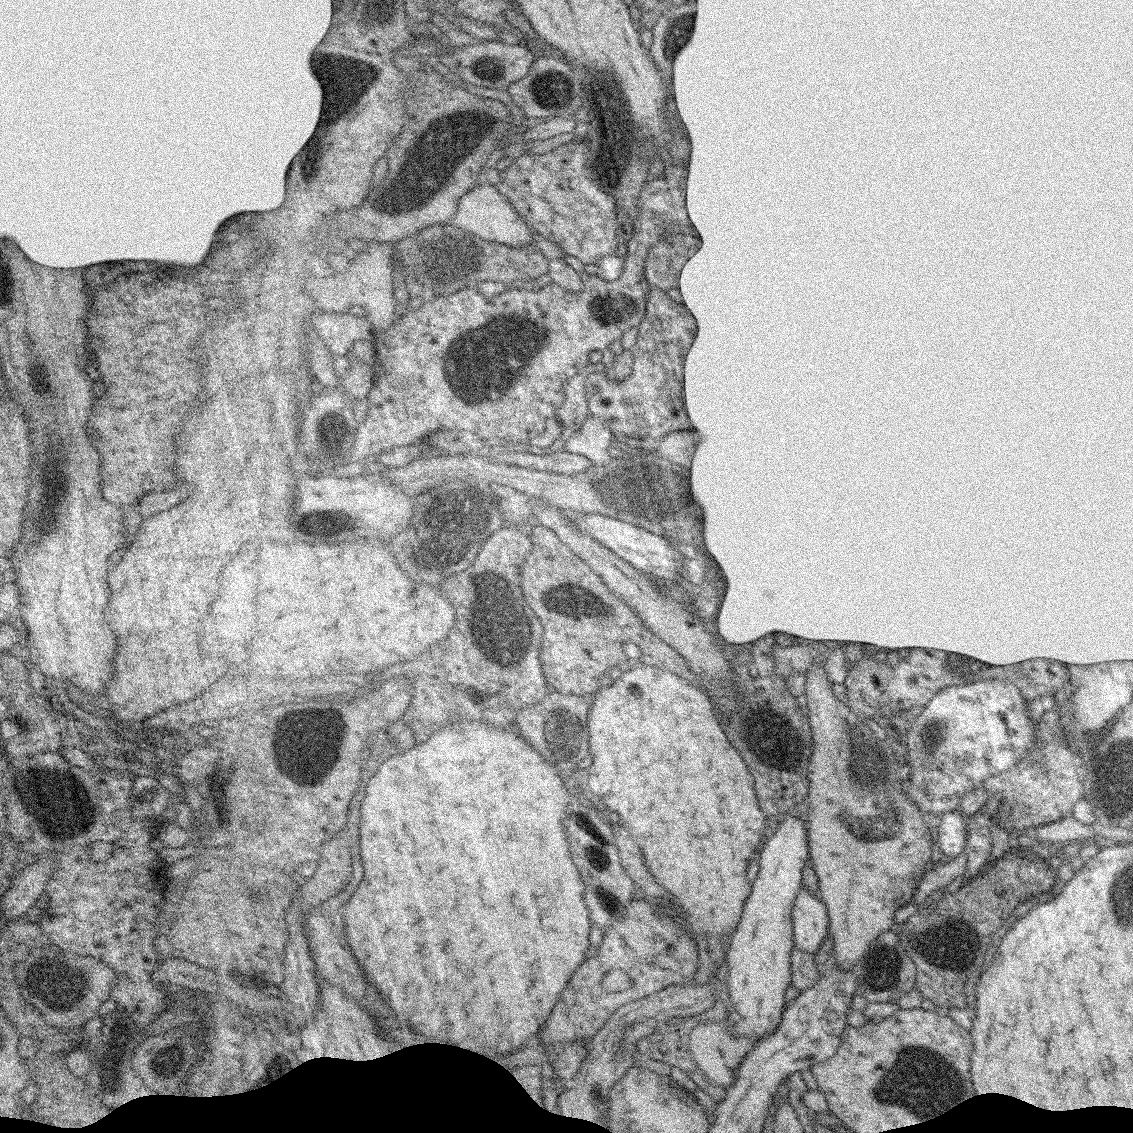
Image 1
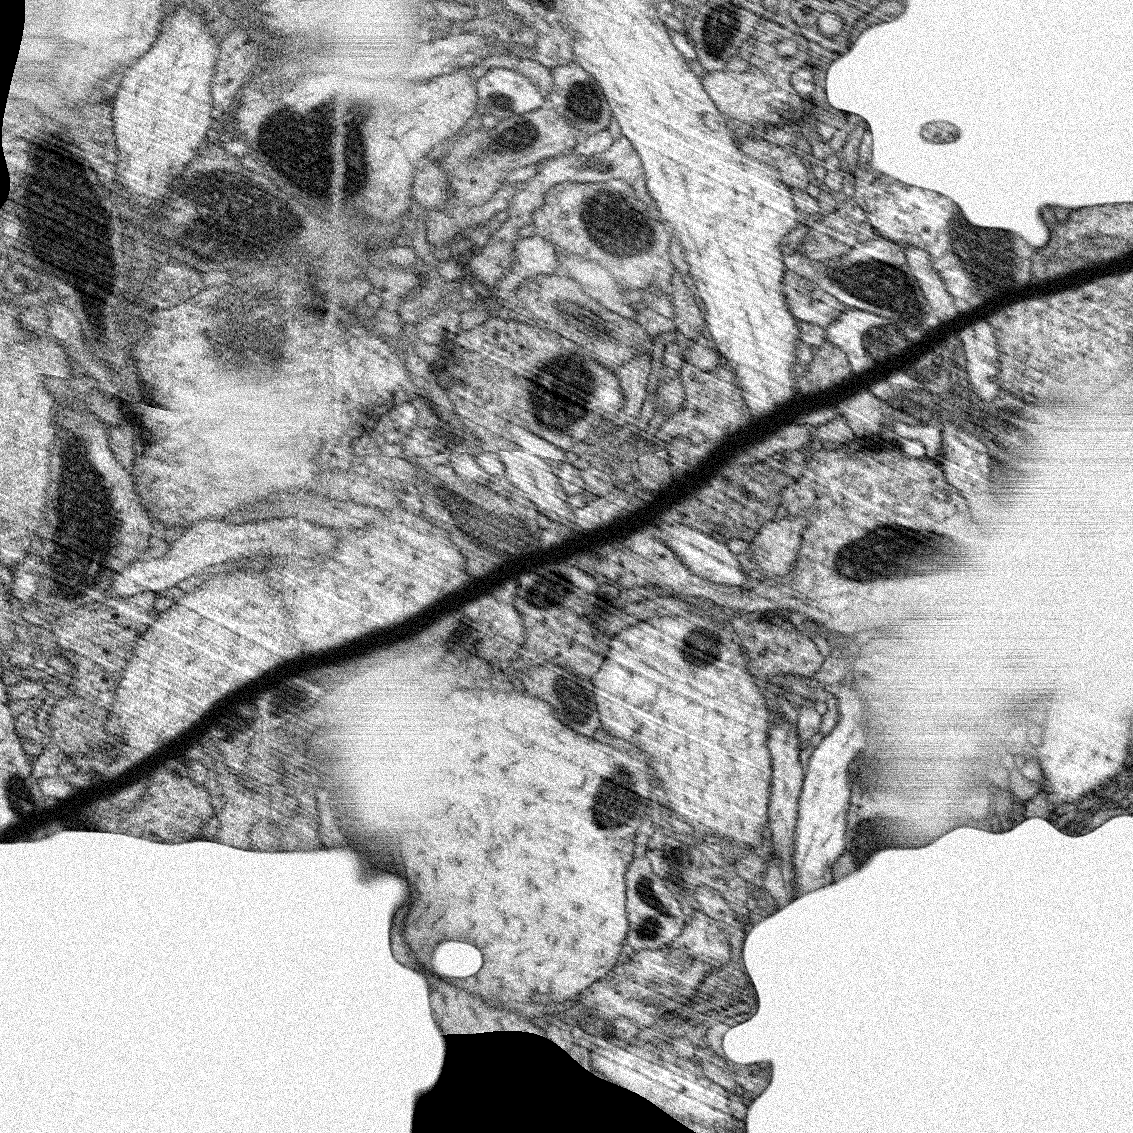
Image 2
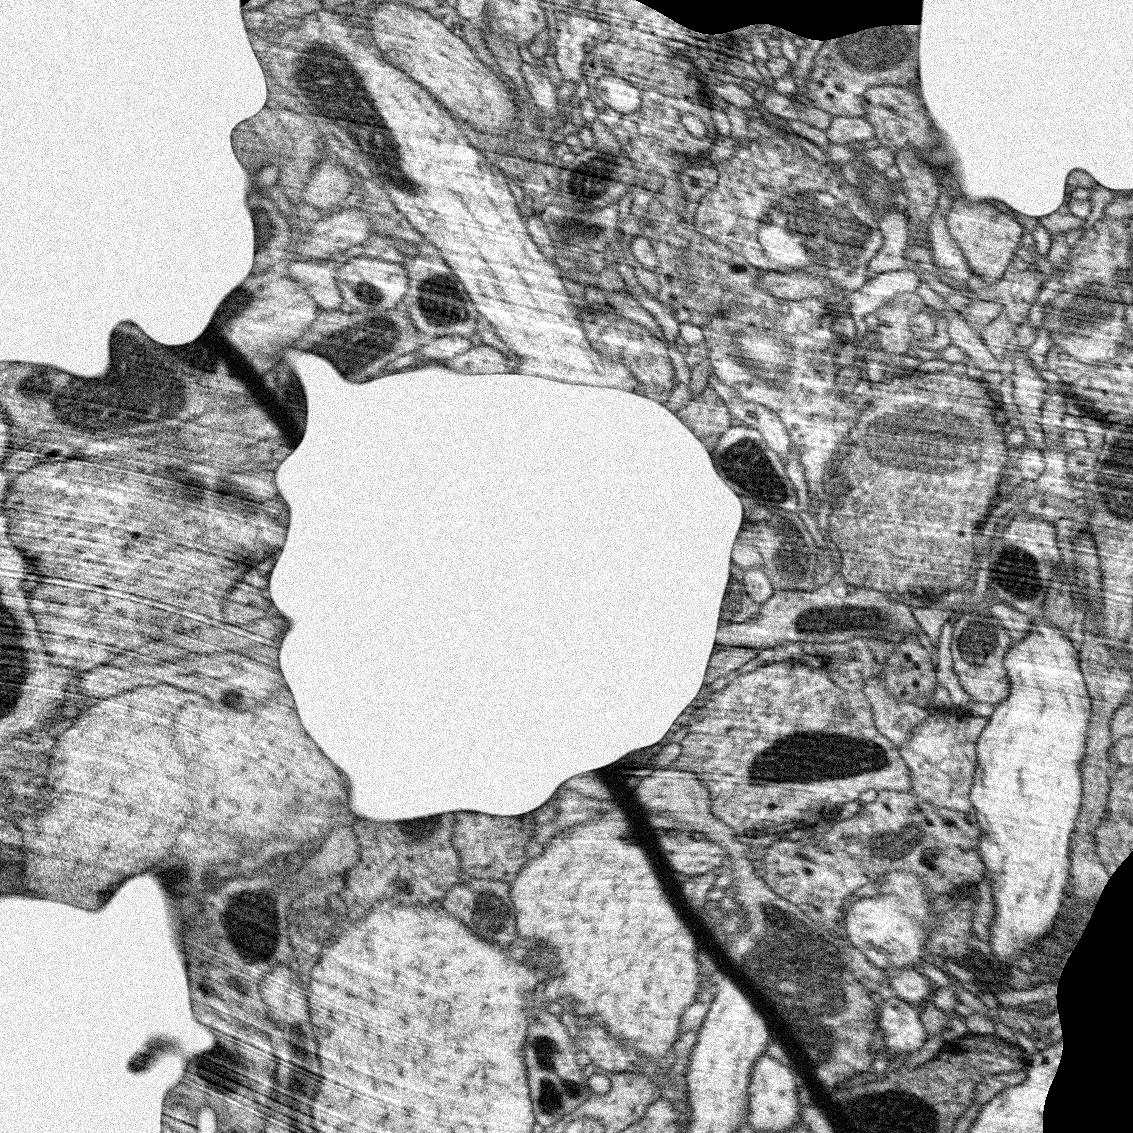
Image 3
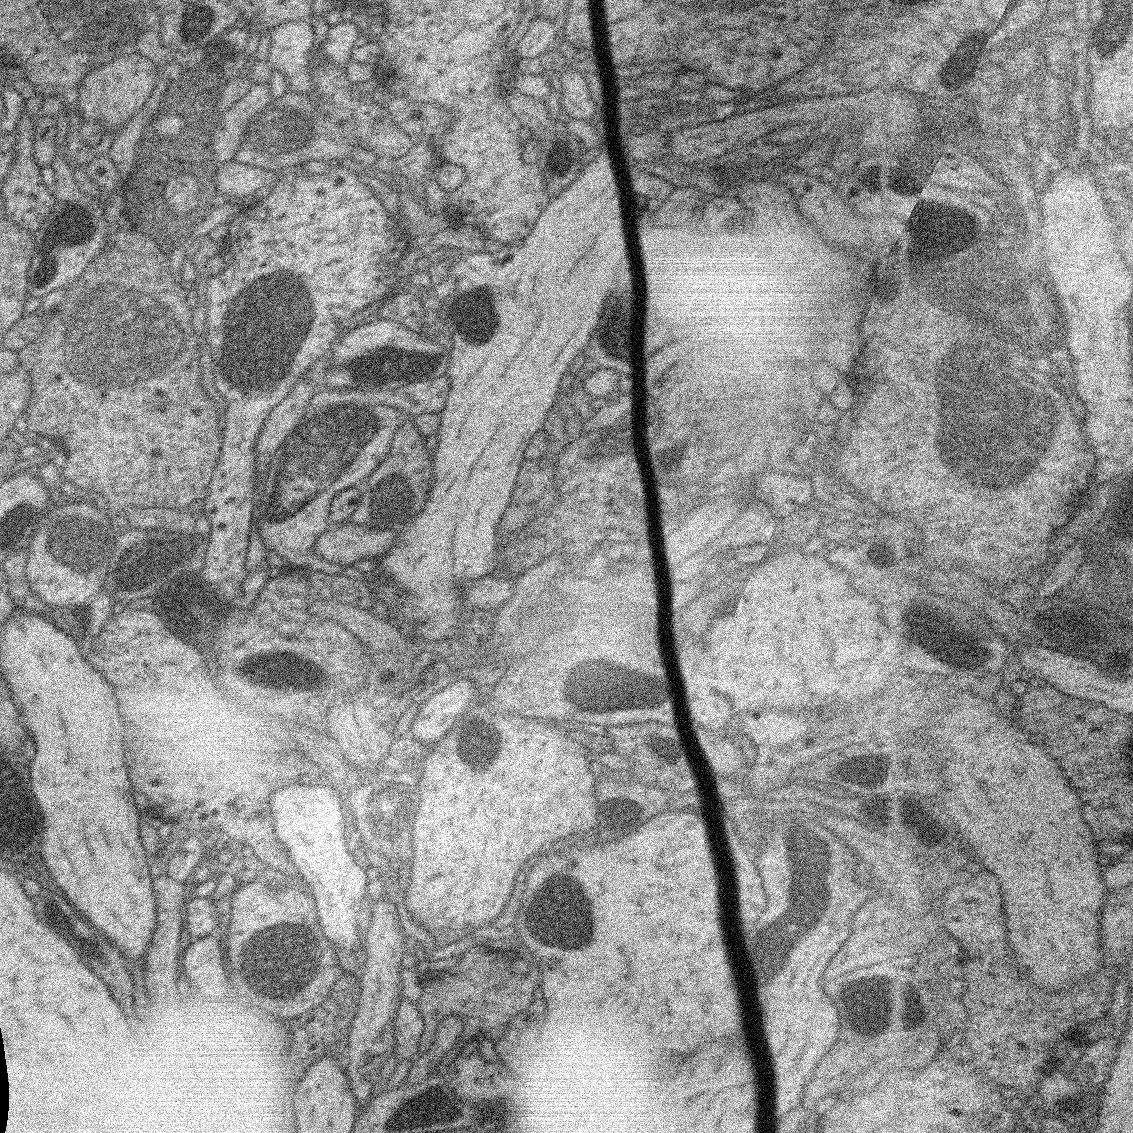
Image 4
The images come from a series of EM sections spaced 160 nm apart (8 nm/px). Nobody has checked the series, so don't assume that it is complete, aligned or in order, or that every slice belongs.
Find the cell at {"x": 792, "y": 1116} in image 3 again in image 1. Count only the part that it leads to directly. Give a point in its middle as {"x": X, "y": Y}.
{"x": 809, "y": 917}

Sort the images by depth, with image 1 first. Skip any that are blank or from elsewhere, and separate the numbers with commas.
1, 3, 2, 4

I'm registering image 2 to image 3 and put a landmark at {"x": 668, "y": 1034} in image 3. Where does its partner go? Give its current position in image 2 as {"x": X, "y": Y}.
{"x": 756, "y": 880}

